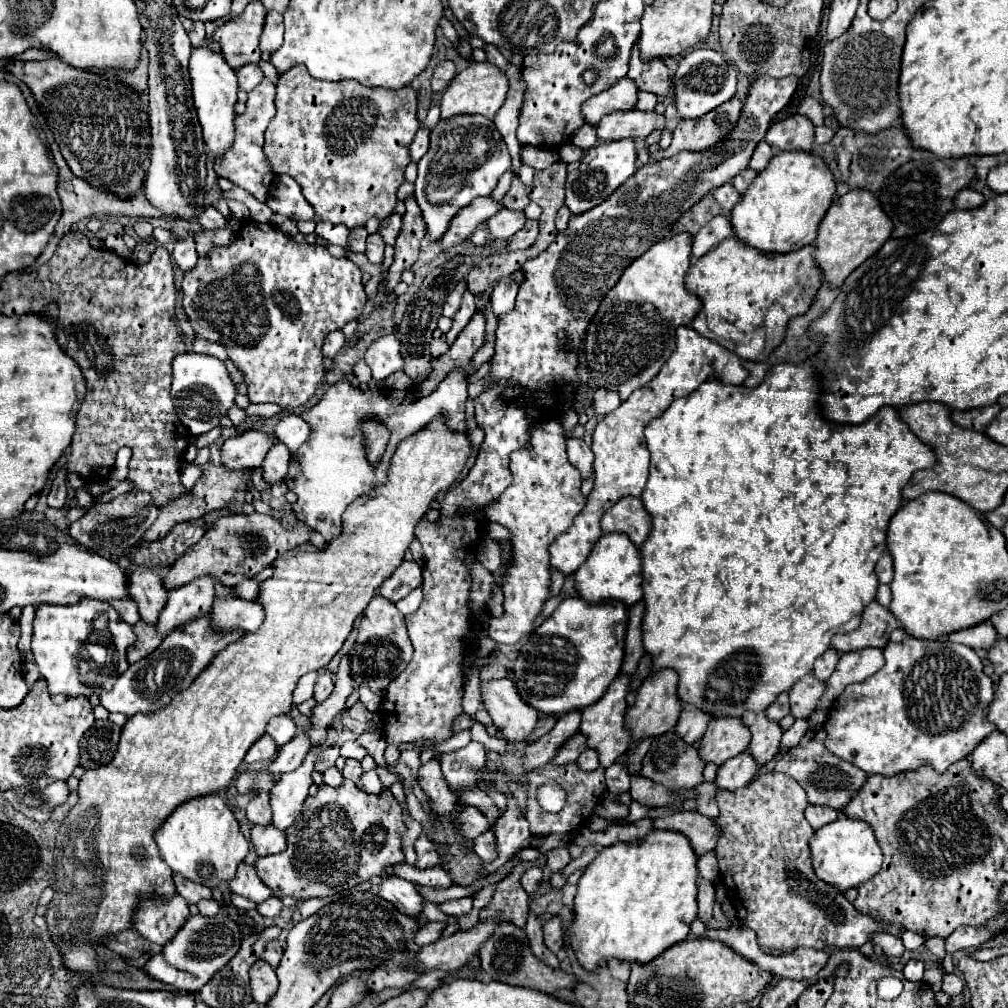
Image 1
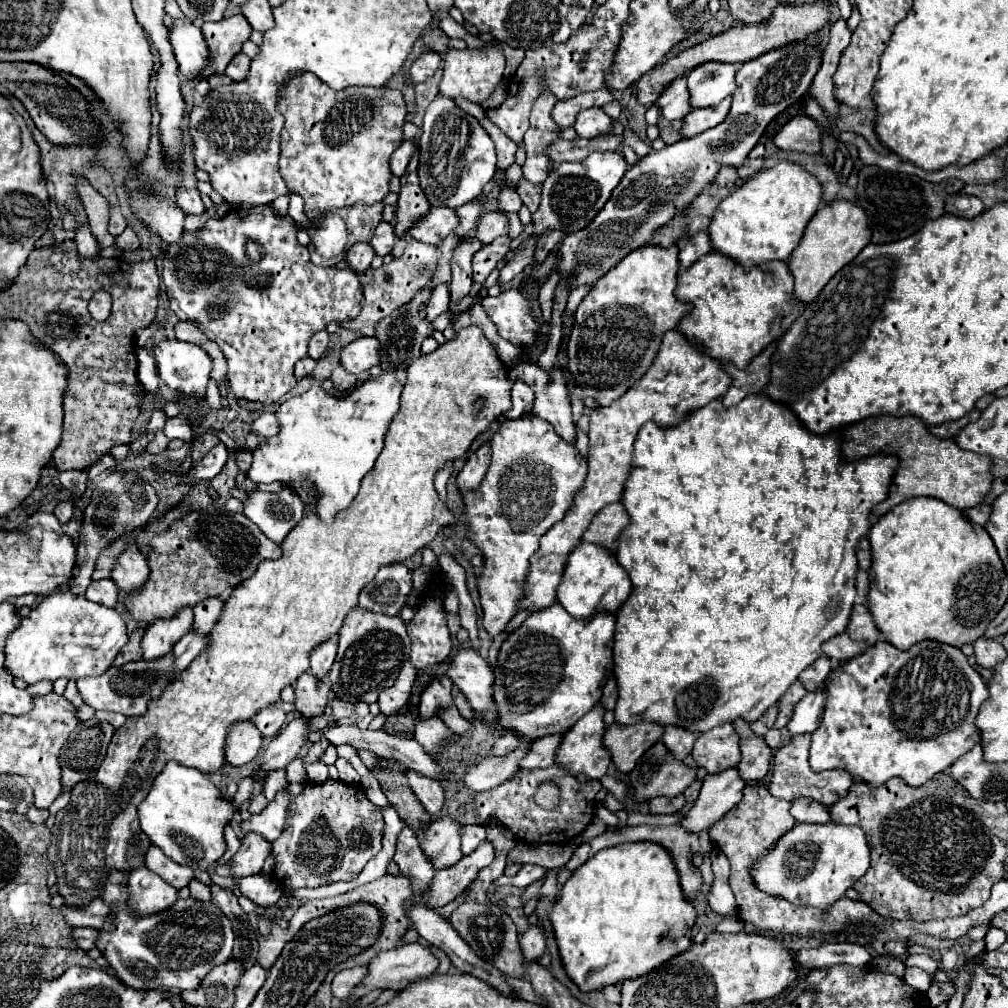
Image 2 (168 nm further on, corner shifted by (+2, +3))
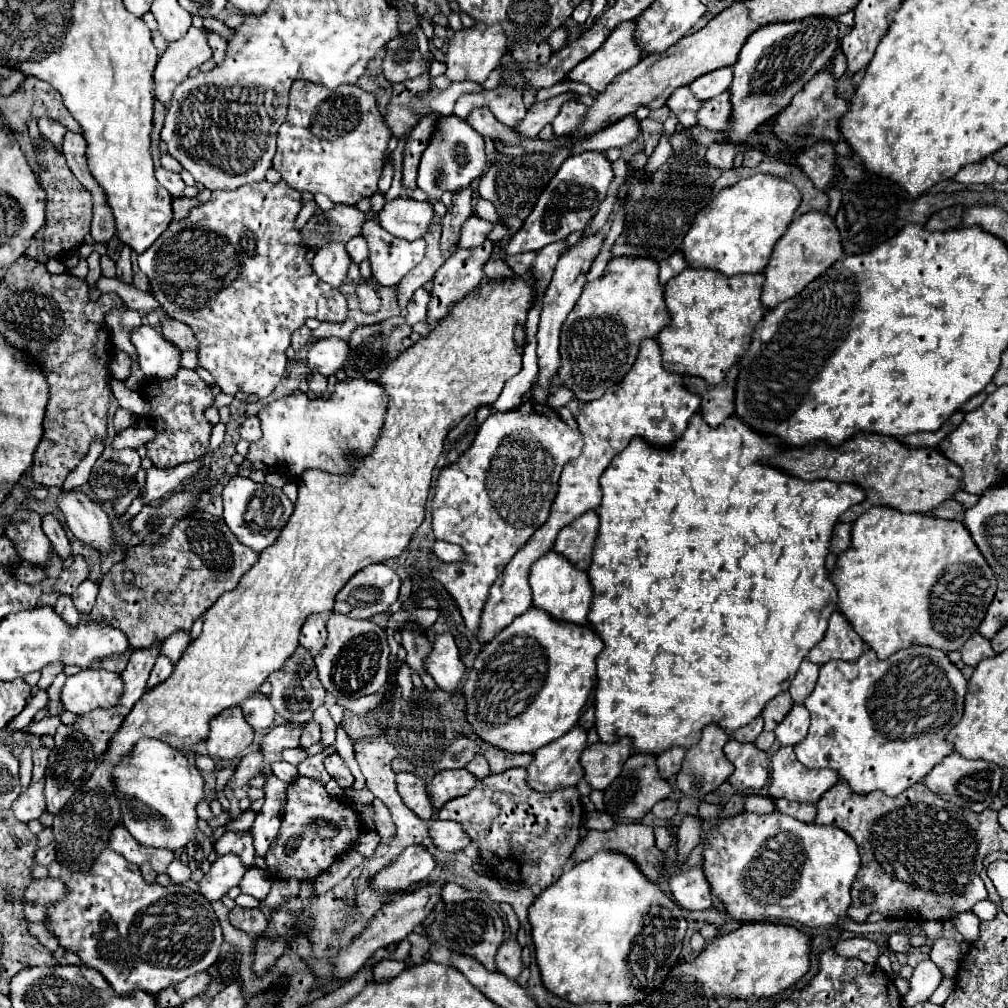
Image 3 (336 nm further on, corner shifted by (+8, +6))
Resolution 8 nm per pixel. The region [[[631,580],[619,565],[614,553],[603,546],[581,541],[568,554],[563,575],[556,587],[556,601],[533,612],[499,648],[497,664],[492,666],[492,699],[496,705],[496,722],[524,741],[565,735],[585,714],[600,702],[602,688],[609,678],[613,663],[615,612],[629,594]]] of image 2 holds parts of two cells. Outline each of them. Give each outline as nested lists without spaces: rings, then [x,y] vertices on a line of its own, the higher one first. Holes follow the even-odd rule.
[[[581,541],[568,554],[563,575],[556,587],[556,602],[571,614],[572,618],[585,620],[598,613],[611,613],[619,610],[629,594],[631,594],[631,580],[626,570],[619,565],[614,553],[603,549],[603,546]]]
[[[558,602],[533,612],[499,648],[497,664],[492,666],[492,699],[496,705],[496,722],[524,741],[565,735],[585,714],[600,702],[602,688],[613,663],[615,616],[598,613],[585,620],[572,618]]]

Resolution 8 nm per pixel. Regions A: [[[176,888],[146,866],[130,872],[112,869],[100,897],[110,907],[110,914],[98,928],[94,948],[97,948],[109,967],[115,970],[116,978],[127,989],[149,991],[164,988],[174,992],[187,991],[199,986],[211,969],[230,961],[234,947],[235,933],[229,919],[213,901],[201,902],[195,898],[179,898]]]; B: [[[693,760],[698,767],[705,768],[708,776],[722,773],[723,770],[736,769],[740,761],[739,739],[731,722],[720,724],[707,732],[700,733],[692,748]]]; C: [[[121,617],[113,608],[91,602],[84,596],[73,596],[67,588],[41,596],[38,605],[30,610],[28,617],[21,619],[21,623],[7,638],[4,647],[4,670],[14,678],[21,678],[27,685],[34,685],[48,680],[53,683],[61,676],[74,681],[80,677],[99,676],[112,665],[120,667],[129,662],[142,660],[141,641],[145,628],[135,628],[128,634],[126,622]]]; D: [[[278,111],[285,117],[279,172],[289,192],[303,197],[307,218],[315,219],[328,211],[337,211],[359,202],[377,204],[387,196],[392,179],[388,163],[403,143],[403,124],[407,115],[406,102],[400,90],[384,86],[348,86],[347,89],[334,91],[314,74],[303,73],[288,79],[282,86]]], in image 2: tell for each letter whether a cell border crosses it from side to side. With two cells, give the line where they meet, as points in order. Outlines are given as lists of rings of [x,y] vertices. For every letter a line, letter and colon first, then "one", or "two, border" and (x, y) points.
A: two, border (130, 872), (127, 881), (128, 904), (136, 912), (152, 913), (167, 907), (179, 898)
B: one
C: two, border (128, 634), (126, 642), (112, 660), (112, 664)
D: one

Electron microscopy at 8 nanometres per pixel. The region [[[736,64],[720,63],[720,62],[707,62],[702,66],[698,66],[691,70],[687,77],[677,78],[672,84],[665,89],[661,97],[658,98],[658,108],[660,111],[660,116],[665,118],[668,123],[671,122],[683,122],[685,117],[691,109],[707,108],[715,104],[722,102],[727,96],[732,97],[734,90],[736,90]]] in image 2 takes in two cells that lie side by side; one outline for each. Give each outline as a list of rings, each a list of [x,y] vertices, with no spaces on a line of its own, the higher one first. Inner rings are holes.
[[[707,62],[691,70],[686,77],[692,109],[707,108],[722,102],[727,96],[732,97],[736,90],[736,64]]]
[[[686,77],[677,78],[658,98],[660,116],[668,123],[683,122],[692,106]]]

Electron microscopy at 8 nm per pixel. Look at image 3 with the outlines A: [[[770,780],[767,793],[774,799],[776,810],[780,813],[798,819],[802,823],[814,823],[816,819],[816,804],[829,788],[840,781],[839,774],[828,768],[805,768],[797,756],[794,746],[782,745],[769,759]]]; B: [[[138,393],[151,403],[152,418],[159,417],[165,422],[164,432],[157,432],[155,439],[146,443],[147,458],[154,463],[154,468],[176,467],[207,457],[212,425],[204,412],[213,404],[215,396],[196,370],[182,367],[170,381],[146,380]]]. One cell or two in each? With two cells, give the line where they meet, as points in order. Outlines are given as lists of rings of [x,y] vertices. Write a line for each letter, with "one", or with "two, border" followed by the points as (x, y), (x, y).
A: two, border (774, 800), (781, 797), (788, 800), (815, 804)
B: one

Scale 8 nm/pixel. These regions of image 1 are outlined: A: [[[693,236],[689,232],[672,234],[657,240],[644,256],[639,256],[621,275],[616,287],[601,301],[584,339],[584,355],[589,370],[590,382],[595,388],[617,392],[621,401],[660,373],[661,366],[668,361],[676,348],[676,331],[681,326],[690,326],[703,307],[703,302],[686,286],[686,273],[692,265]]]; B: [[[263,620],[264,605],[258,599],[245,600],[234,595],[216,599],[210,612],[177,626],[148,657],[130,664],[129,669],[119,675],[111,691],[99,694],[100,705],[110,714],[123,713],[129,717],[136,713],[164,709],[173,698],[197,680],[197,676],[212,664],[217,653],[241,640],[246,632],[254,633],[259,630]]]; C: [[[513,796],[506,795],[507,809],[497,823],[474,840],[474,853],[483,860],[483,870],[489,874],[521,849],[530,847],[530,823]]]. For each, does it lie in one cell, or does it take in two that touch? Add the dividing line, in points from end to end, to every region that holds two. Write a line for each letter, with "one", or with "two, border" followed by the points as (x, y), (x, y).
A: one
B: two, border (211, 611), (211, 623), (216, 629), (224, 631), (239, 626), (245, 632)
C: two, border (493, 827), (497, 858), (492, 863), (483, 862)

